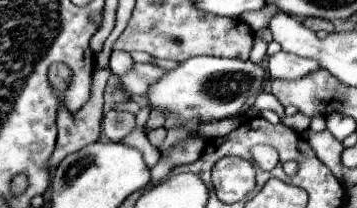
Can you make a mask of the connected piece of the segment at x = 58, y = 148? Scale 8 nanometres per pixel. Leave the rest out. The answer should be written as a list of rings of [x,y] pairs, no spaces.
[[[109,69],[95,71],[93,95],[89,103],[85,103],[77,113],[71,113],[65,107],[59,109],[59,115],[57,115],[59,135],[48,163],[51,169],[59,165],[61,159],[67,157],[69,153],[75,153],[77,149],[97,141],[101,131],[101,117],[103,117],[103,89],[109,75],[111,75]]]

